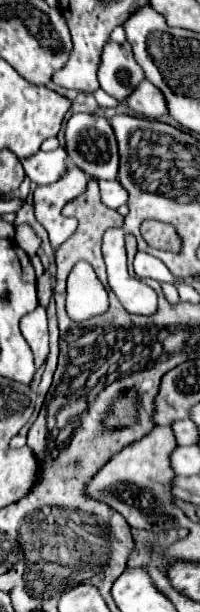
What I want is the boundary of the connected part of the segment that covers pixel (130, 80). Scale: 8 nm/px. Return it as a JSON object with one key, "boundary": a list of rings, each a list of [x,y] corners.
{"boundary":[[[106,43],[97,73],[100,88],[120,102],[132,95],[132,89],[144,81],[144,71],[132,57],[128,43]]]}

